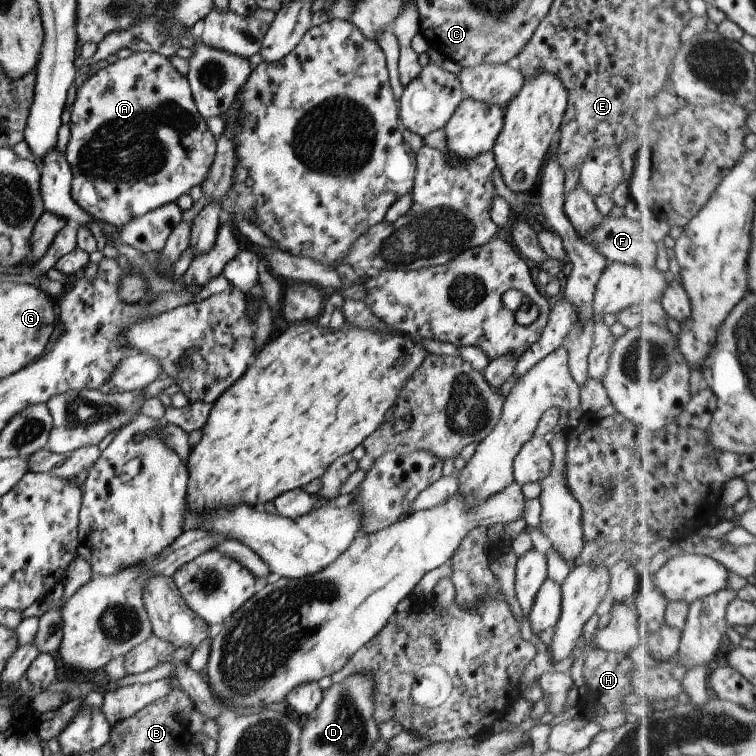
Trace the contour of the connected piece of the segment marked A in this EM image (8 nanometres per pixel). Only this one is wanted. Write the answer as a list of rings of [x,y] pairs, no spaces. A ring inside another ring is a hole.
[[[135,51],[127,58],[117,59],[113,64],[108,64],[105,68],[98,69],[95,74],[91,74],[81,85],[75,87],[75,98],[70,108],[68,128],[70,137],[66,144],[64,155],[71,169],[70,197],[85,214],[112,226],[121,226],[121,224],[129,222],[132,218],[137,218],[157,206],[171,201],[175,202],[181,194],[188,194],[193,186],[199,186],[205,180],[205,174],[207,174],[207,170],[209,170],[215,156],[216,139],[207,129],[205,119],[201,118],[195,108],[185,75],[177,73],[169,58],[149,51]]]

